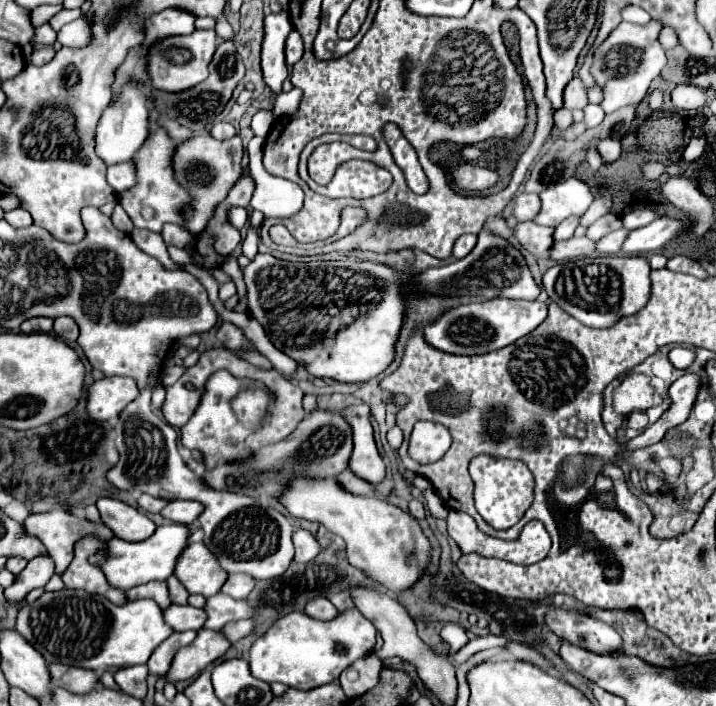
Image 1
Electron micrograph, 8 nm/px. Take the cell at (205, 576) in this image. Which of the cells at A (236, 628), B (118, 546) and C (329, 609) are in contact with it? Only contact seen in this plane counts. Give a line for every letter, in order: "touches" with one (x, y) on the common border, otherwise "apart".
A: apart
B: touches (178, 559)
C: apart

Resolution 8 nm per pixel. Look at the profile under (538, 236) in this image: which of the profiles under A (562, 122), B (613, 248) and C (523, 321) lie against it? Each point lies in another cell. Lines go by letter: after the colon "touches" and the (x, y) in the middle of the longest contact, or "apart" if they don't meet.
A: apart
B: apart
C: apart

